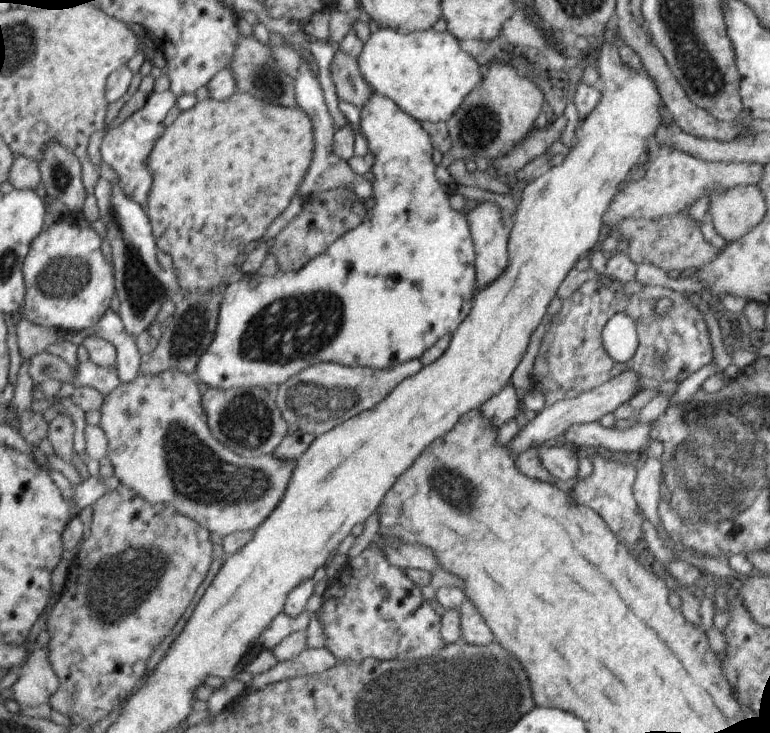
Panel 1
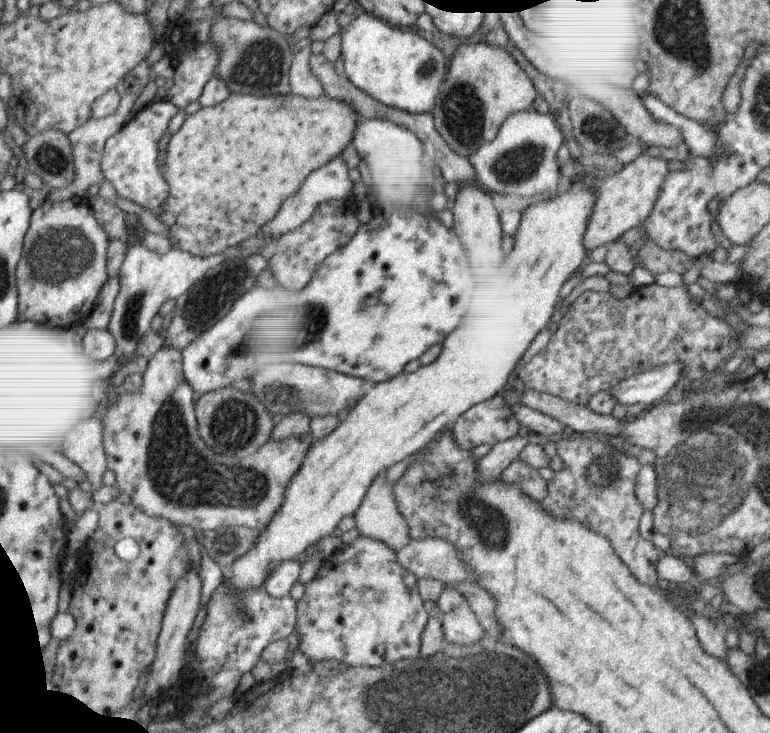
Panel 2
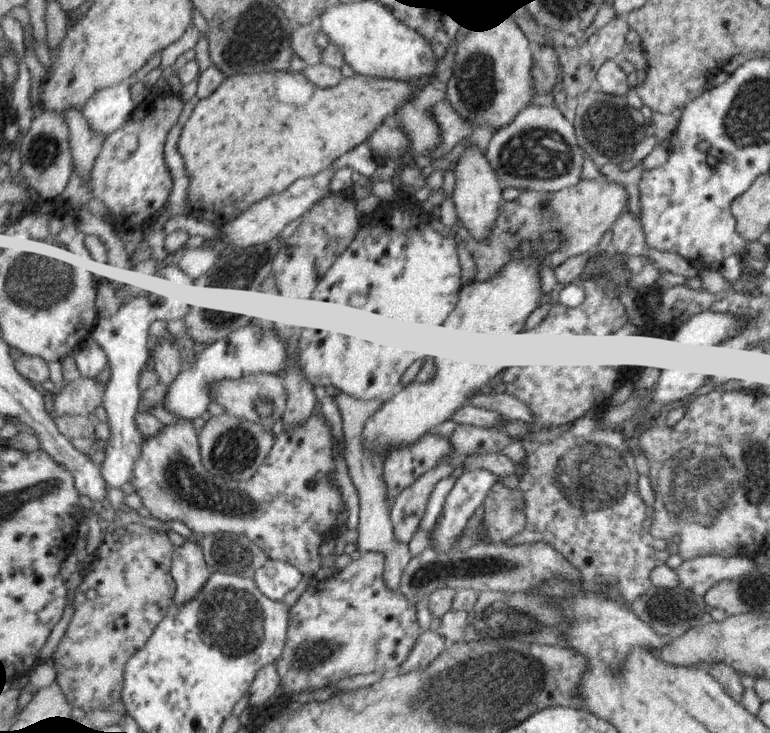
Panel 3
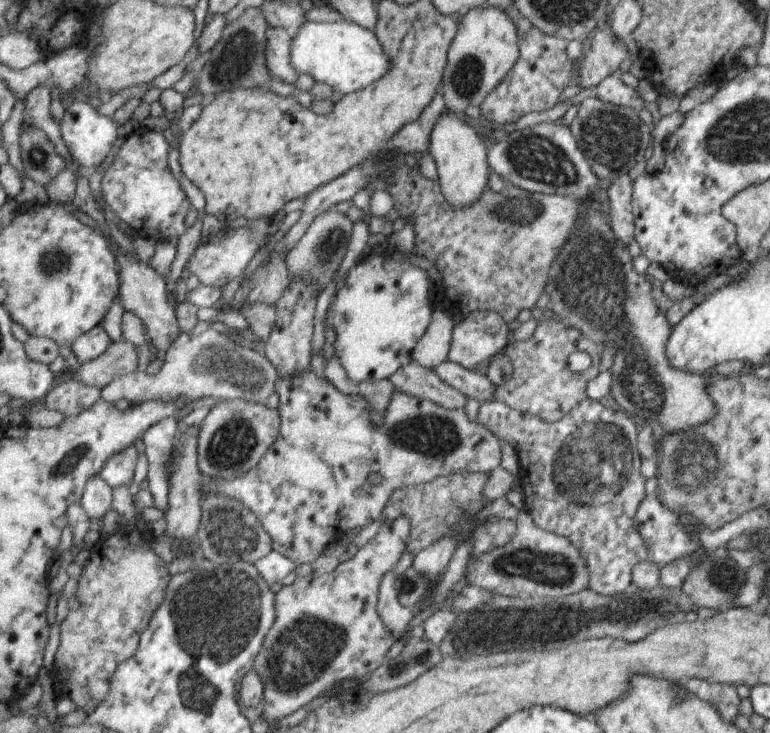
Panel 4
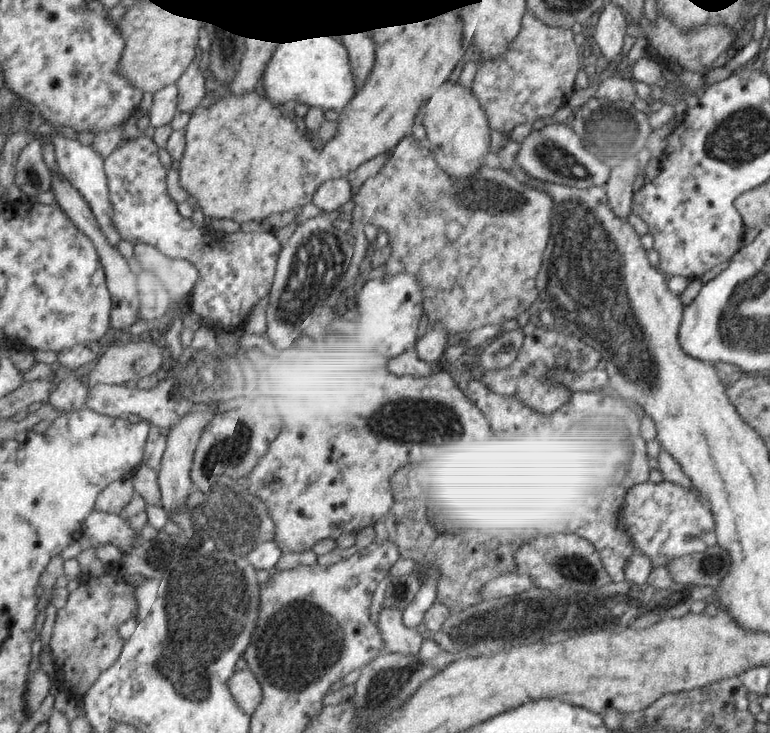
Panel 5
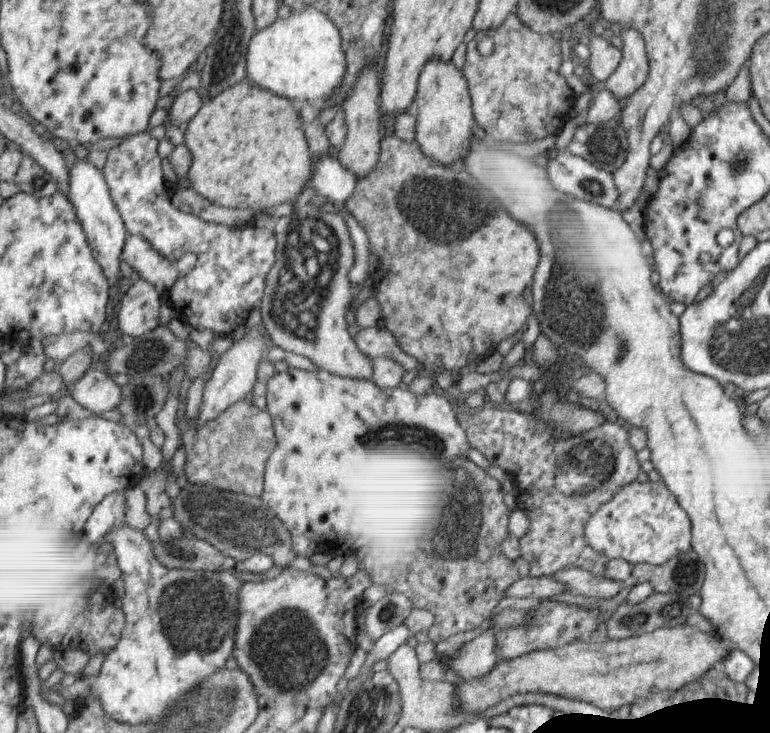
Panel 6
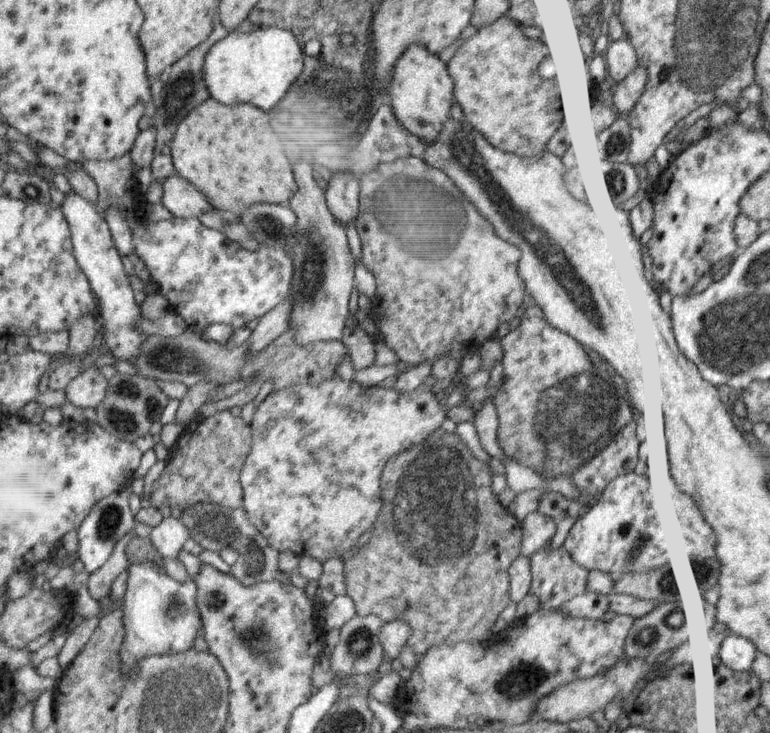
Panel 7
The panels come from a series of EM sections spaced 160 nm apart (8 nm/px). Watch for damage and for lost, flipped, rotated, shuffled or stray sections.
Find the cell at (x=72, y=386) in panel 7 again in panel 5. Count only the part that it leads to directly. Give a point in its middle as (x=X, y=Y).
(x=203, y=373)

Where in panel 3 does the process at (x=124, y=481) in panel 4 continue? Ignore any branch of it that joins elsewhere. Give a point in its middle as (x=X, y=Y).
(x=126, y=339)

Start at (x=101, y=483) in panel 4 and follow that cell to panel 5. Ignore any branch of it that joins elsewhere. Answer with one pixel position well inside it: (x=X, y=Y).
(x=102, y=528)

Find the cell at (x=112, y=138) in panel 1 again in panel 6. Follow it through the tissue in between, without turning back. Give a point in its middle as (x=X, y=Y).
(x=232, y=266)

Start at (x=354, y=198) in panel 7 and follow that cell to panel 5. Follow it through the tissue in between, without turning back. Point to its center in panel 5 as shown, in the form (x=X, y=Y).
(x=362, y=49)

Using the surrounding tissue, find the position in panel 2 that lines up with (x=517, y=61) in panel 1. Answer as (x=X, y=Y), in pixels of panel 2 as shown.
(x=504, y=62)

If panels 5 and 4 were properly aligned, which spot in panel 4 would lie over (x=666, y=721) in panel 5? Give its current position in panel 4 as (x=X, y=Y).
(x=662, y=730)

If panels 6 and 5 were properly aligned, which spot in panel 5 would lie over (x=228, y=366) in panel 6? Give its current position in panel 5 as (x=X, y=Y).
(x=226, y=372)

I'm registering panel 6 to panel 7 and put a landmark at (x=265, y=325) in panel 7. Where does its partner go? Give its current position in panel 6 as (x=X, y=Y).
(x=256, y=324)

